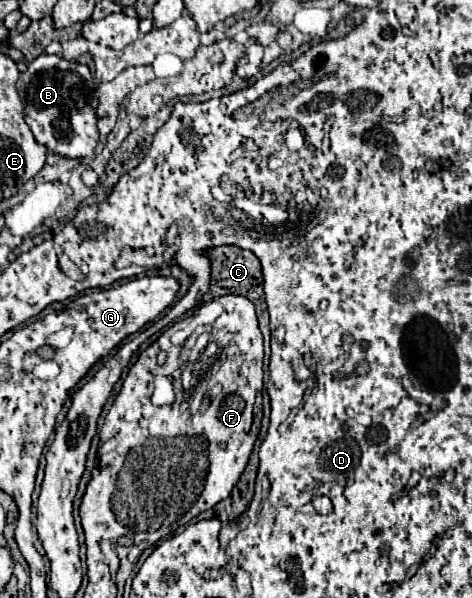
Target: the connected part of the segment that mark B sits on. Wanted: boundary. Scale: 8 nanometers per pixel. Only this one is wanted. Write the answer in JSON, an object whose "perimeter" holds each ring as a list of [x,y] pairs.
{"perimeter":[[[38,55],[18,79],[18,95],[24,103],[24,119],[38,143],[62,157],[92,157],[98,145],[96,107],[98,97],[92,89],[92,75],[86,65],[66,61],[60,55]]]}

